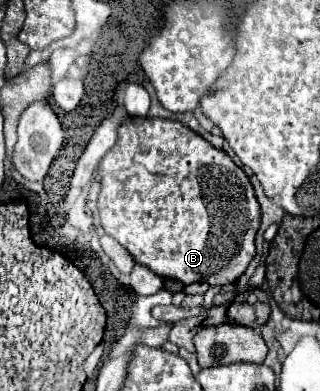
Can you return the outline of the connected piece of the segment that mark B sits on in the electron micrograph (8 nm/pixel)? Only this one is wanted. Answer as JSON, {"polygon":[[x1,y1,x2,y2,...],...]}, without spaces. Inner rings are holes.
{"polygon":[[128,116,118,128,114,148,102,158,96,172,102,184,98,194,100,224,138,264,182,284,206,282,224,286,236,282,246,272,256,254,254,238,260,228,260,204,248,176,224,150,214,148,178,120]]}

